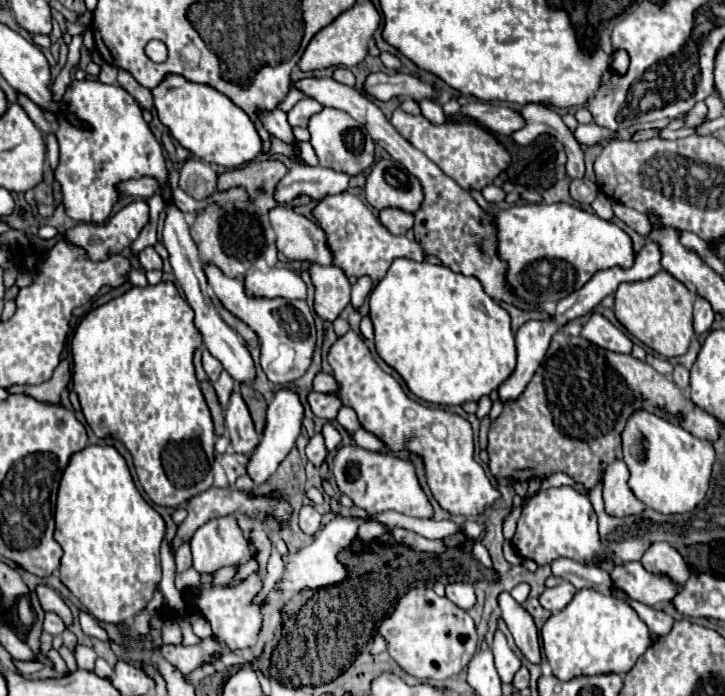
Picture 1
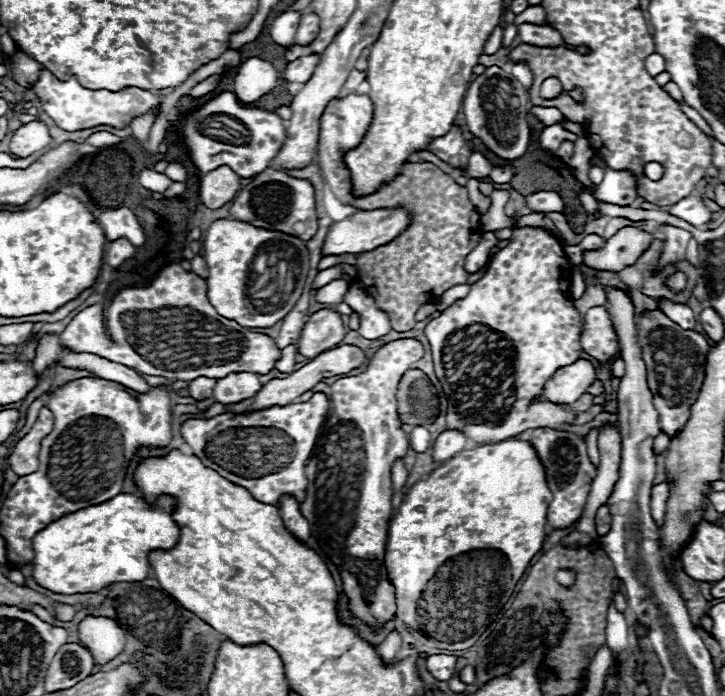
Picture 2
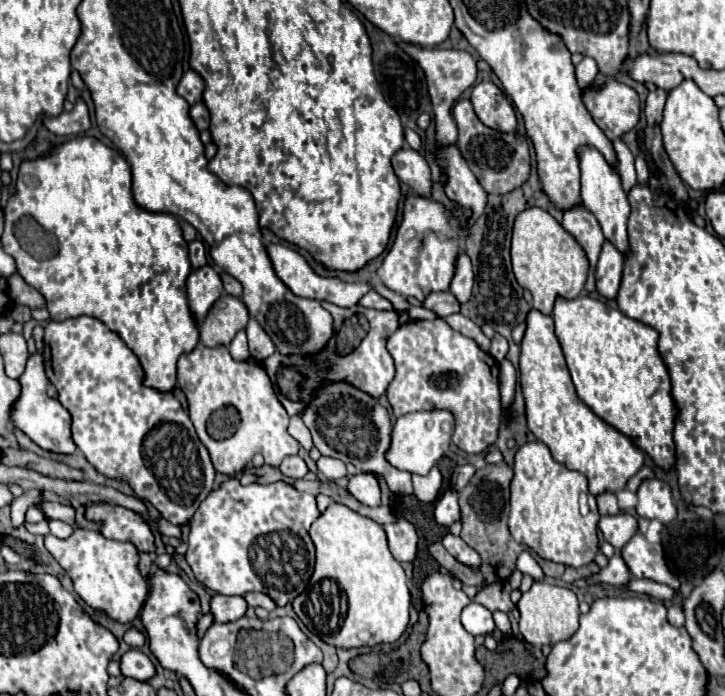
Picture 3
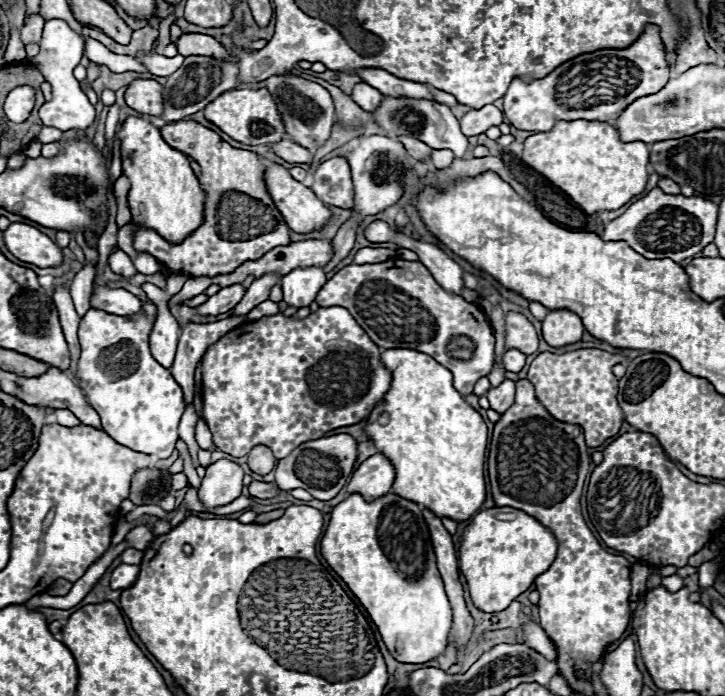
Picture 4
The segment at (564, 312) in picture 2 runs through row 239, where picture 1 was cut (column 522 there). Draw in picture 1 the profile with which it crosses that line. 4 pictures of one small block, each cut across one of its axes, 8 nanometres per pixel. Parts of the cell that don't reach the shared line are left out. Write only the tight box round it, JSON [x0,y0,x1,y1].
[512,486,602,564]

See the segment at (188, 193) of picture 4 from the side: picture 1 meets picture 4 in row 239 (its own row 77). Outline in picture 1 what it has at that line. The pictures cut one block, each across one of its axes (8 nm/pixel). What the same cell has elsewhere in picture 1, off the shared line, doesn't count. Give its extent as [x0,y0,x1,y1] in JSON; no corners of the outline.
[152,74,262,168]

